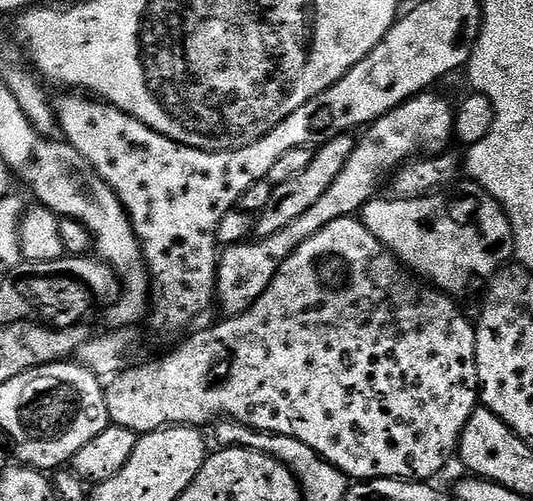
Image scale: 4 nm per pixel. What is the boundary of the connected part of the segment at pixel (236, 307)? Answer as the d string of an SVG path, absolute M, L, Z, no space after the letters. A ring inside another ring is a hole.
M428 91L410 97L393 111L381 115L381 119L366 126L361 133L363 138L360 136L356 140L353 155L349 155L349 163L345 163L341 175L333 179L333 187L329 187L329 191L325 191L325 195L321 195L321 199L317 199L317 203L313 203L313 207L309 207L305 215L293 219L293 223L289 223L285 231L277 231L277 235L272 237L253 239L241 245L228 245L218 254L215 295L217 305L224 309L227 317L236 317L249 311L249 307L253 307L253 303L257 303L257 299L265 295L269 283L273 283L279 265L285 263L285 259L289 259L289 255L293 255L293 251L297 251L297 247L301 247L305 239L317 235L317 231L321 231L325 223L358 214L380 192L379 184L387 176L388 180L412 159L426 154L423 153L426 149L446 150L443 148L455 137L456 106L450 105L441 94L435 92L439 91Z

